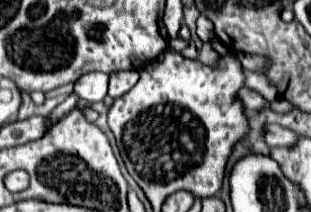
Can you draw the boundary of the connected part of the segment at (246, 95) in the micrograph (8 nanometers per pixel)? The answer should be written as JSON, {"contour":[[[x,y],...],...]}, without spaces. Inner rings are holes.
{"contour":[[[243,88],[239,92],[239,98],[243,100],[243,108],[249,110],[249,112],[259,112],[259,110],[263,110],[267,106],[267,100],[259,92],[255,92],[251,88]]]}

